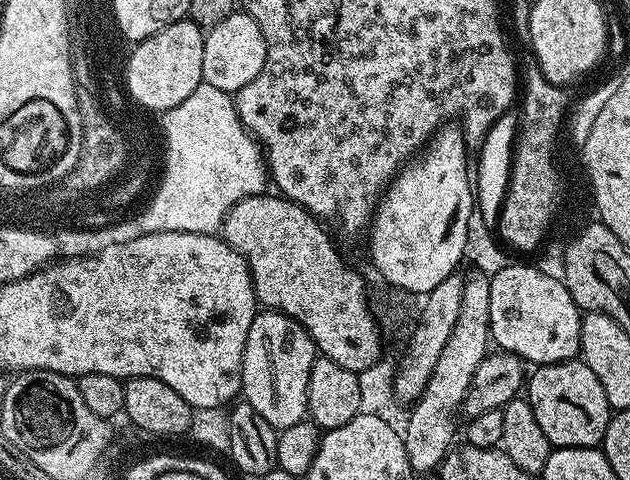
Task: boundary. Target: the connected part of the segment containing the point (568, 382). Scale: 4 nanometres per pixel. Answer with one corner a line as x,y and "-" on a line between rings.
580,359
561,361
559,365
541,365
531,371
533,373
530,373
526,381
526,400
532,406
534,419
538,419
538,427
542,427
549,443
558,449
597,448
606,435
610,410
606,391
602,391
602,383
598,383
594,371
590,371
590,367

